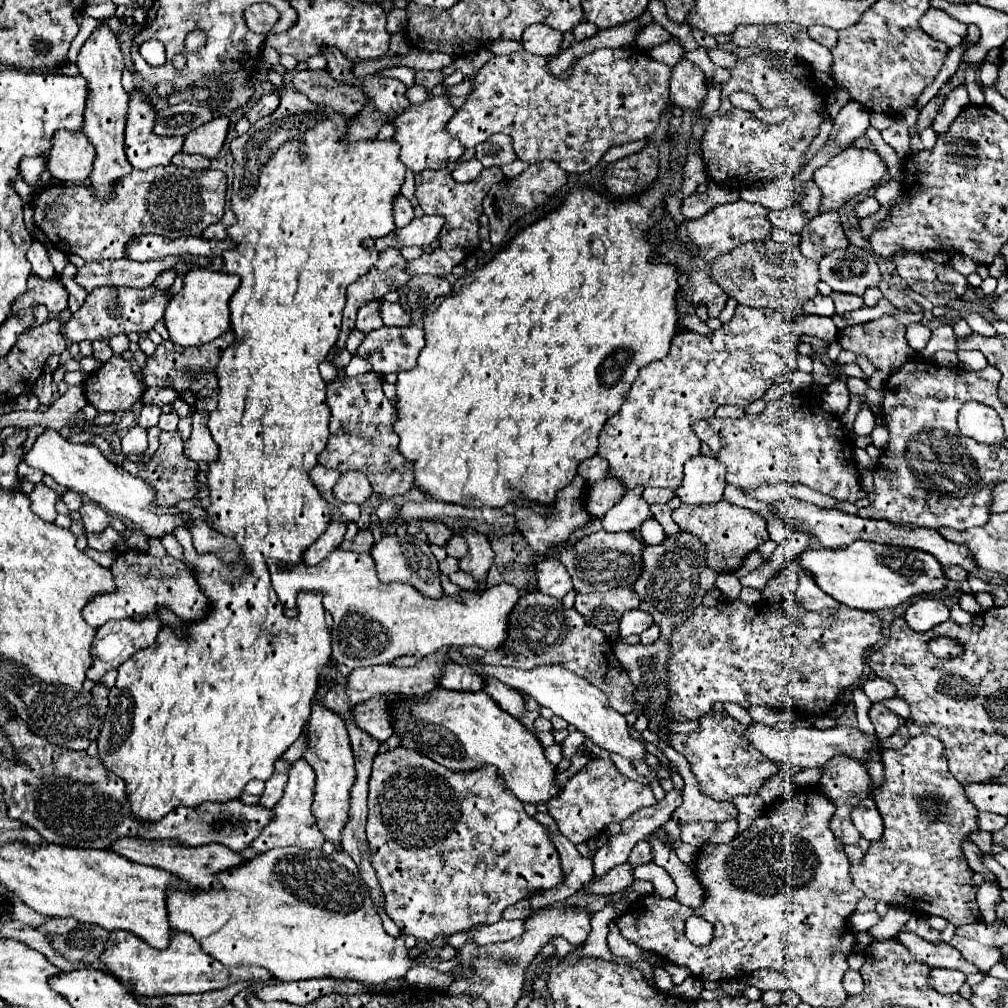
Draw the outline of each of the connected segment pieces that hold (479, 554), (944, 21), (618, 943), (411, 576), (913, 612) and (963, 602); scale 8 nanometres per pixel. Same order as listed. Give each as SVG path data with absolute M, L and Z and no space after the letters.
M468 534L466 542L470 546L470 552L458 562L460 570L472 574L478 580L478 588L482 588L494 560L494 552L488 544L488 538L480 538L480 534Z
M930 8L922 18L920 26L924 32L928 32L934 40L946 42L950 48L964 44L966 38L966 24L958 22L956 18L948 16L940 8Z
M610 922L608 930L610 930L608 932L608 946L610 946L614 956L624 956L628 960L646 960L646 952L636 948L636 946L632 946L630 942L626 942L614 922Z
M382 536L382 540L378 544L374 544L372 548L372 558L376 560L376 570L378 570L378 578L382 584L390 584L390 582L404 582L410 584L412 588L416 588L422 596L426 598L442 598L444 590L440 586L440 570L438 570L438 560L434 558L430 546L426 542L416 540L414 536Z
M920 598L904 614L908 626L916 632L926 632L948 618L950 618L950 610L944 606L944 602L934 598Z
M962 594L962 596L960 596L960 602L958 602L958 604L960 604L960 608L962 608L962 610L970 612L972 616L976 616L978 612L982 612L980 604L978 604L978 602L976 602L976 598L974 598L974 596L970 596L970 594Z

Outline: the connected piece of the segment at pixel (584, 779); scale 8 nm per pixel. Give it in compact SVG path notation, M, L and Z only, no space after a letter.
M592 758L586 768L588 770L584 770L584 772L576 772L564 784L562 794L548 802L550 816L554 816L560 832L566 838L570 838L574 844L590 840L596 834L600 834L608 824L624 822L634 812L656 804L652 790L648 786L642 786L642 784L622 776L610 758L608 760Z

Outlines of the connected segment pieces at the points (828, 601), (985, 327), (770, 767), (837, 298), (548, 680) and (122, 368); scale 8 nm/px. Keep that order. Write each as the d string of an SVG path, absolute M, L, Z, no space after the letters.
M806 572L798 574L798 590L796 590L796 602L800 602L804 608L808 610L836 610L836 606L840 606L838 602L832 602L832 598L828 598L828 594L824 594L814 578Z
M972 312L972 314L966 314L964 316L964 320L968 322L968 326L976 332L976 334L980 334L980 336L985 337L993 337L998 334L994 328L992 328L992 324L988 322L988 320L984 320L980 314L976 314L976 312Z
M710 712L698 720L698 728L688 734L672 734L670 746L680 752L700 784L700 792L714 800L732 800L738 794L756 794L770 776L776 774L776 764L760 754L744 736L744 724L736 722L728 712Z
M832 292L830 294L834 304L836 304L836 312L838 314L846 314L846 312L852 312L852 310L858 310L864 306L862 298L856 298L856 296L848 296L848 294L840 292Z
M552 664L552 666L538 666L534 670L518 670L518 668L506 668L506 666L496 666L496 668L484 666L484 674L492 676L492 678L496 678L516 690L522 690L524 694L534 698L540 706L550 708L556 716L564 718L576 730L586 734L586 738L590 738L596 746L604 748L606 752L616 752L630 762L646 758L648 752L646 752L644 742L630 738L626 718L622 714L618 714L616 710L612 710L612 706L608 706L608 698L604 696L604 692L598 690L596 686L592 686L588 680L572 674L564 666Z
M112 356L102 370L90 376L86 386L86 400L98 412L126 412L144 392L144 384L138 382L130 362L122 356Z

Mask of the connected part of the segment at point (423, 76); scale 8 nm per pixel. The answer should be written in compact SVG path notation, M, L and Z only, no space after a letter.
M416 72L416 84L418 86L422 86L422 88L426 88L428 92L434 88L434 86L438 86L438 84L442 84L442 80L444 80L444 74L442 72Z

